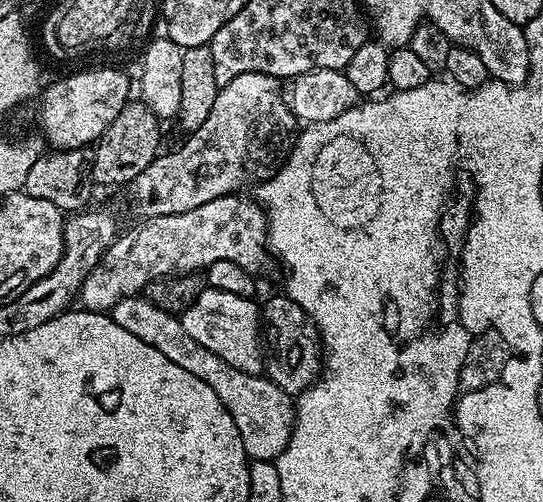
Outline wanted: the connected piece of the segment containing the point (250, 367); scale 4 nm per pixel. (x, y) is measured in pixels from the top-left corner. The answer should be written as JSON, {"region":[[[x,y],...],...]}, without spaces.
{"region":[[[205,287],[195,302],[179,313],[179,317],[182,326],[186,326],[186,334],[202,342],[206,350],[211,350],[214,354],[218,354],[218,358],[230,362],[234,370],[259,376],[264,372],[264,350],[262,312],[256,302],[252,298],[238,298],[238,294],[226,294],[226,290]]]}

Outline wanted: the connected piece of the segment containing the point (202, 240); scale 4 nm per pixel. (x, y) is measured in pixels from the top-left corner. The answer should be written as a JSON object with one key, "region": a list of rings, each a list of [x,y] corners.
{"region":[[[233,194],[214,198],[214,202],[206,202],[203,206],[194,206],[194,210],[186,210],[186,214],[170,214],[158,218],[144,218],[137,228],[121,231],[114,243],[102,254],[102,258],[82,282],[78,295],[78,304],[86,312],[111,313],[122,298],[138,296],[144,287],[159,276],[178,276],[185,272],[199,273],[207,270],[214,262],[234,262],[242,266],[242,270],[253,274],[270,260],[268,247],[268,218],[264,209],[255,199],[247,200],[244,194]]]}

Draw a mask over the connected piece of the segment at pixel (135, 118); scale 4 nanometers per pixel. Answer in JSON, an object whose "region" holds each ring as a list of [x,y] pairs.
{"region":[[[140,100],[129,101],[97,140],[93,149],[92,179],[97,185],[129,185],[159,155],[159,119]]]}

